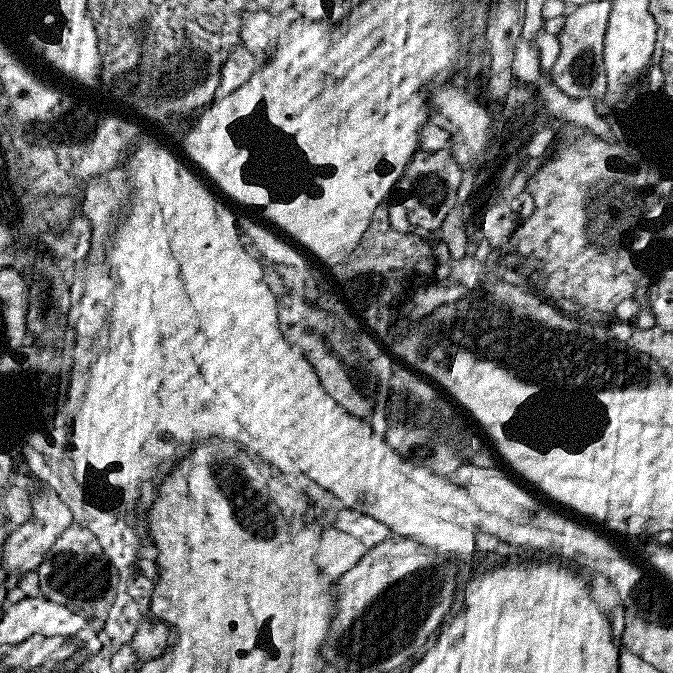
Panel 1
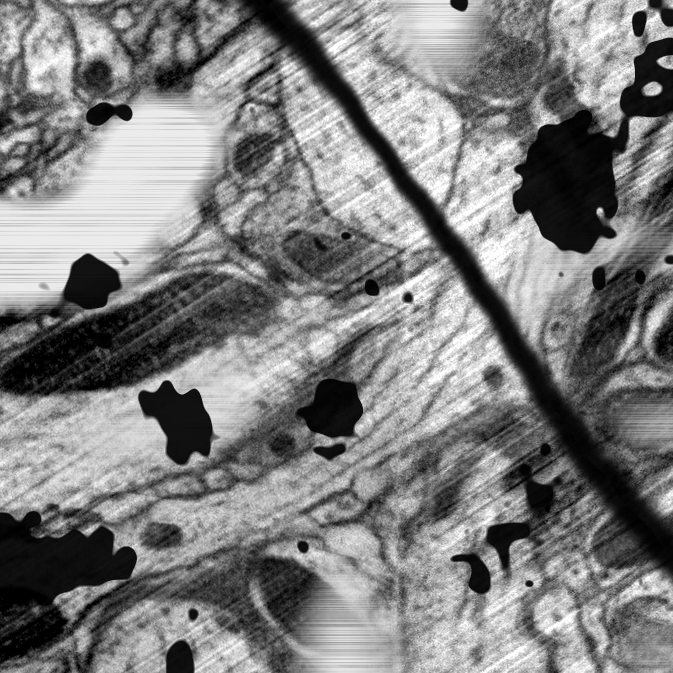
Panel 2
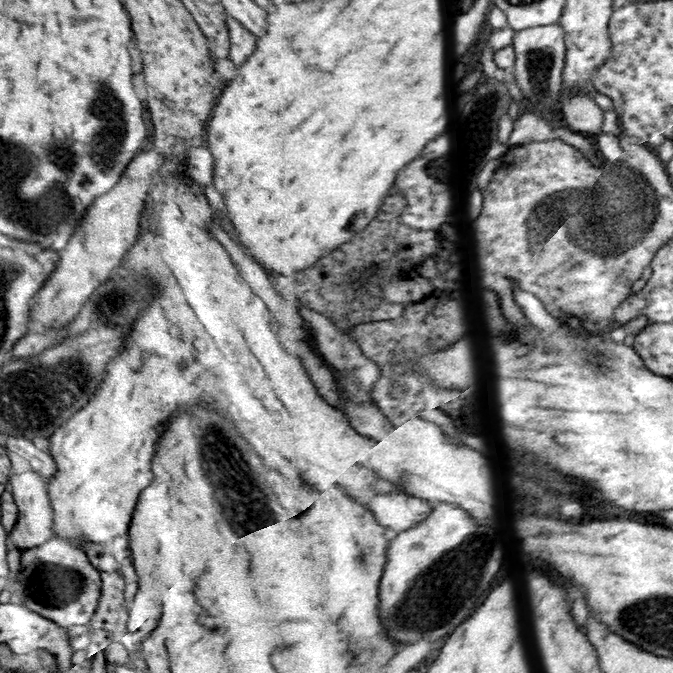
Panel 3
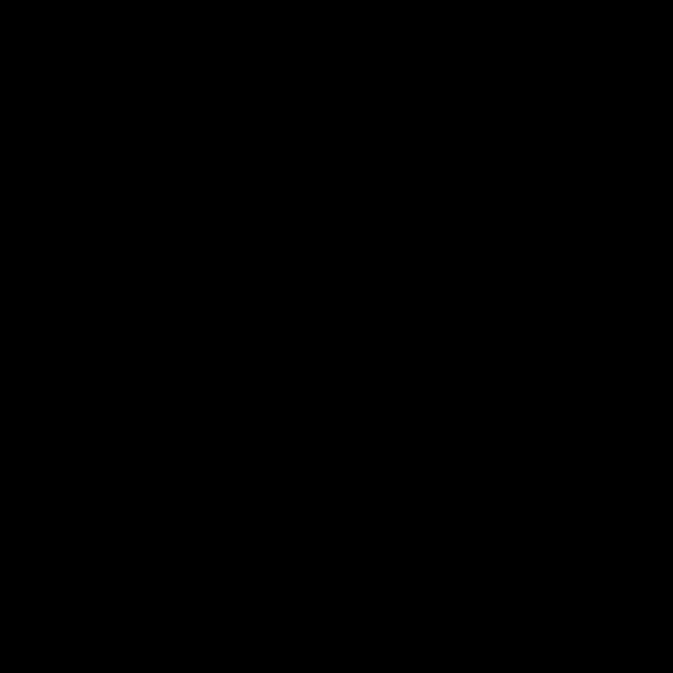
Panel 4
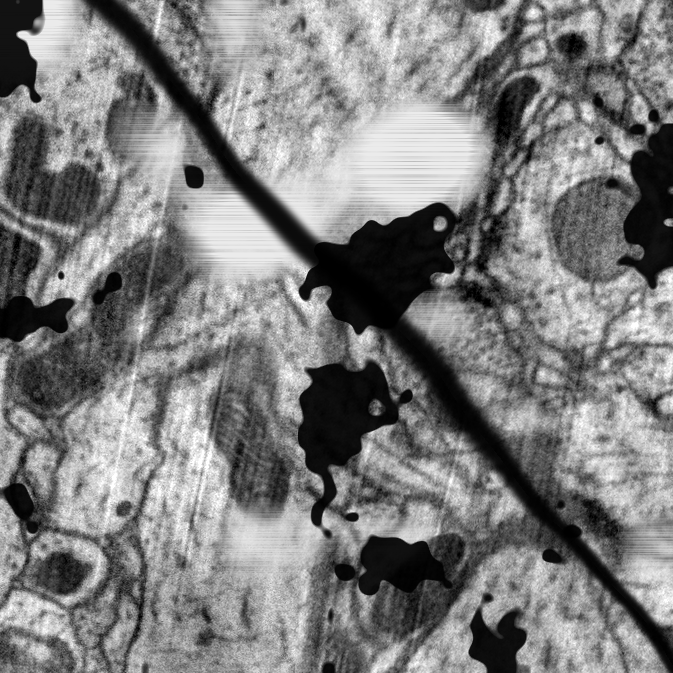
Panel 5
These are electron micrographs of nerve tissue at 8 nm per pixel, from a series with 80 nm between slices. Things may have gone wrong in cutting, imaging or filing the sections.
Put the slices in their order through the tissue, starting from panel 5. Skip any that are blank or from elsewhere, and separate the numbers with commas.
5, 3, 1, 2

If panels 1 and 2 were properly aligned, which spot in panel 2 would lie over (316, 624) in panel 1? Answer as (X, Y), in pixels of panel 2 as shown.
(377, 610)

